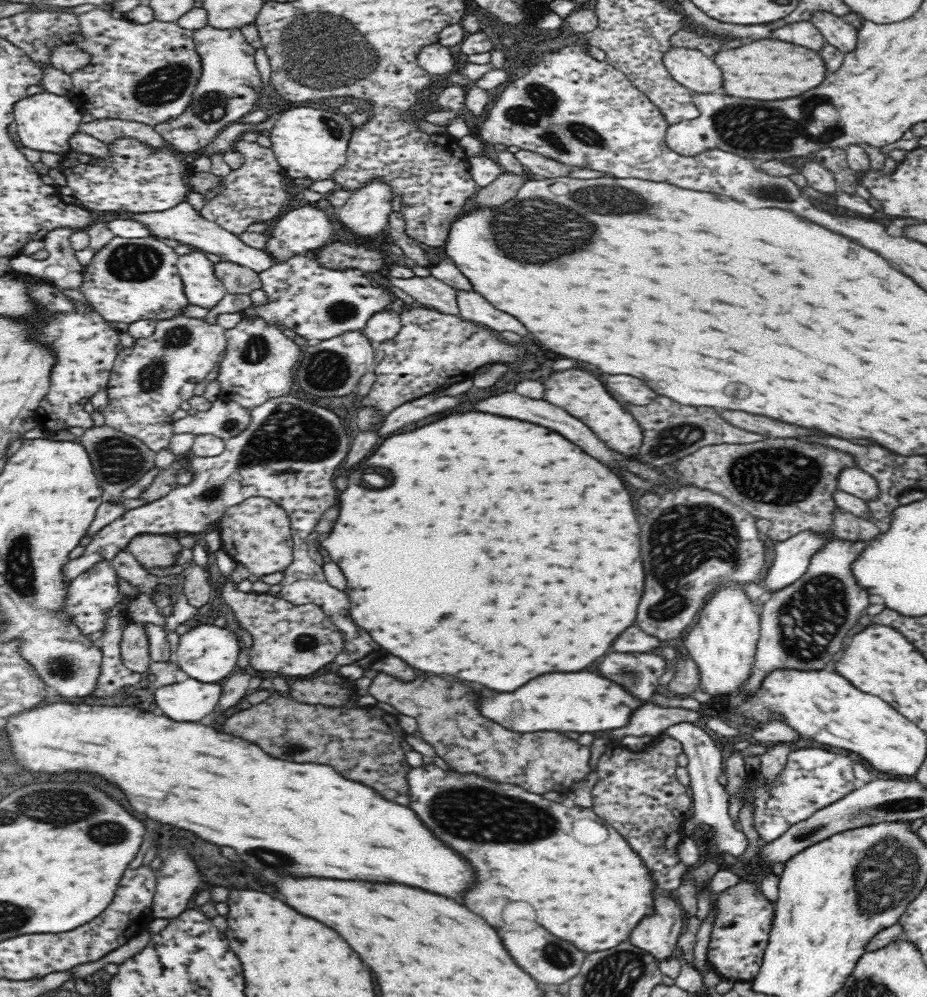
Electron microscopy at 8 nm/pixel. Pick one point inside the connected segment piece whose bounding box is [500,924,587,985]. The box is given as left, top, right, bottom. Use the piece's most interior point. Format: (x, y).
(549, 960)

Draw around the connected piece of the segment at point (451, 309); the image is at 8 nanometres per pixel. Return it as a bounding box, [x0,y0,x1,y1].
[386,274,458,315]

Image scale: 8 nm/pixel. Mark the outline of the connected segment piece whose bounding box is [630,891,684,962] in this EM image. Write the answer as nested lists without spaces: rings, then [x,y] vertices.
[[[654,891],[654,894],[654,914],[642,918],[642,924],[630,934],[630,943],[660,962],[673,956],[678,938],[684,933],[681,923],[684,911],[670,892],[664,895]]]

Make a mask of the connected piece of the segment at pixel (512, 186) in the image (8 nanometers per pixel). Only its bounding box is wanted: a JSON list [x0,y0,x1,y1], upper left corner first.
[469,171,526,207]

